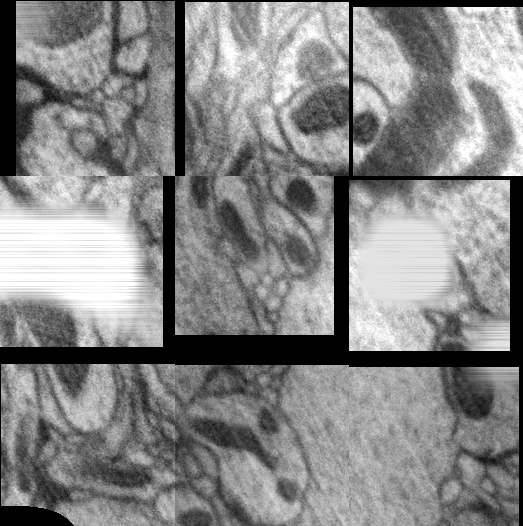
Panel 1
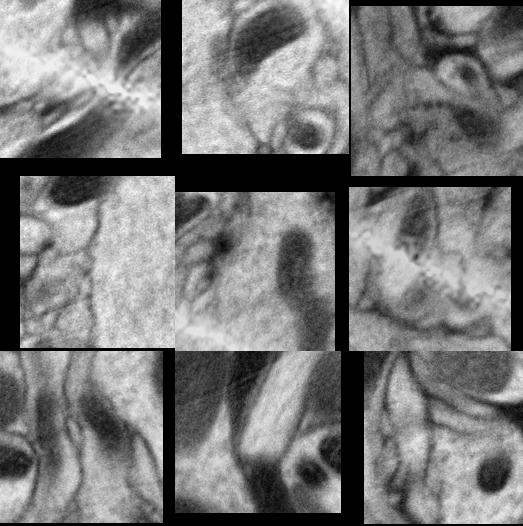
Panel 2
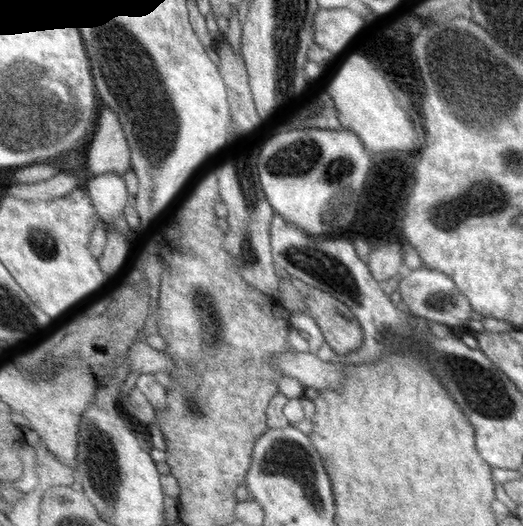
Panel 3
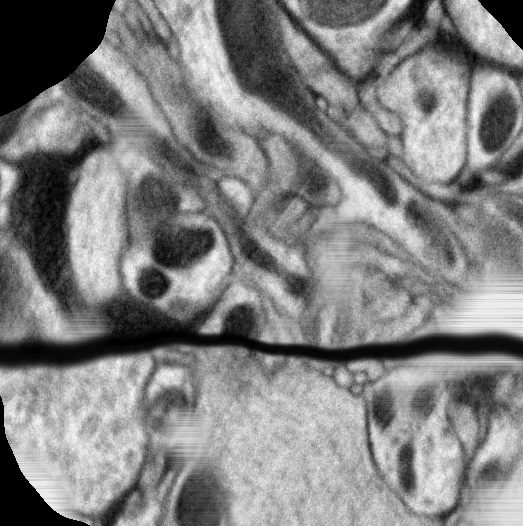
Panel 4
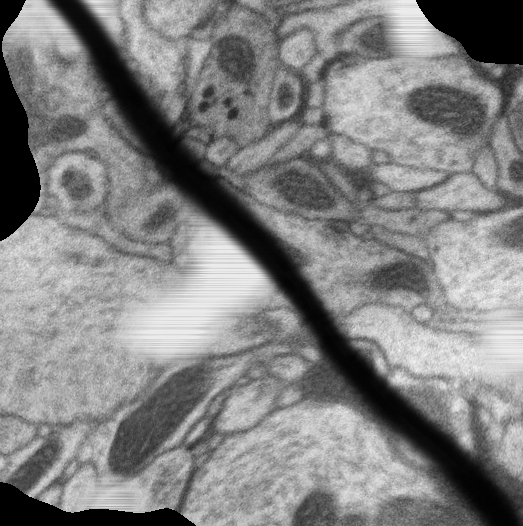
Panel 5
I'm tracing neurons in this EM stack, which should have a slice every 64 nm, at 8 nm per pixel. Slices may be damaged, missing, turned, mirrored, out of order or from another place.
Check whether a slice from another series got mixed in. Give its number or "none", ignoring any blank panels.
none

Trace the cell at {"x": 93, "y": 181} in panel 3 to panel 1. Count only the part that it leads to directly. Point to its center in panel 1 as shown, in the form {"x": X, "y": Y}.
{"x": 131, "y": 58}

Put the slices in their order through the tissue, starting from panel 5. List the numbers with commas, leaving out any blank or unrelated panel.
5, 2, 3, 4, 1

